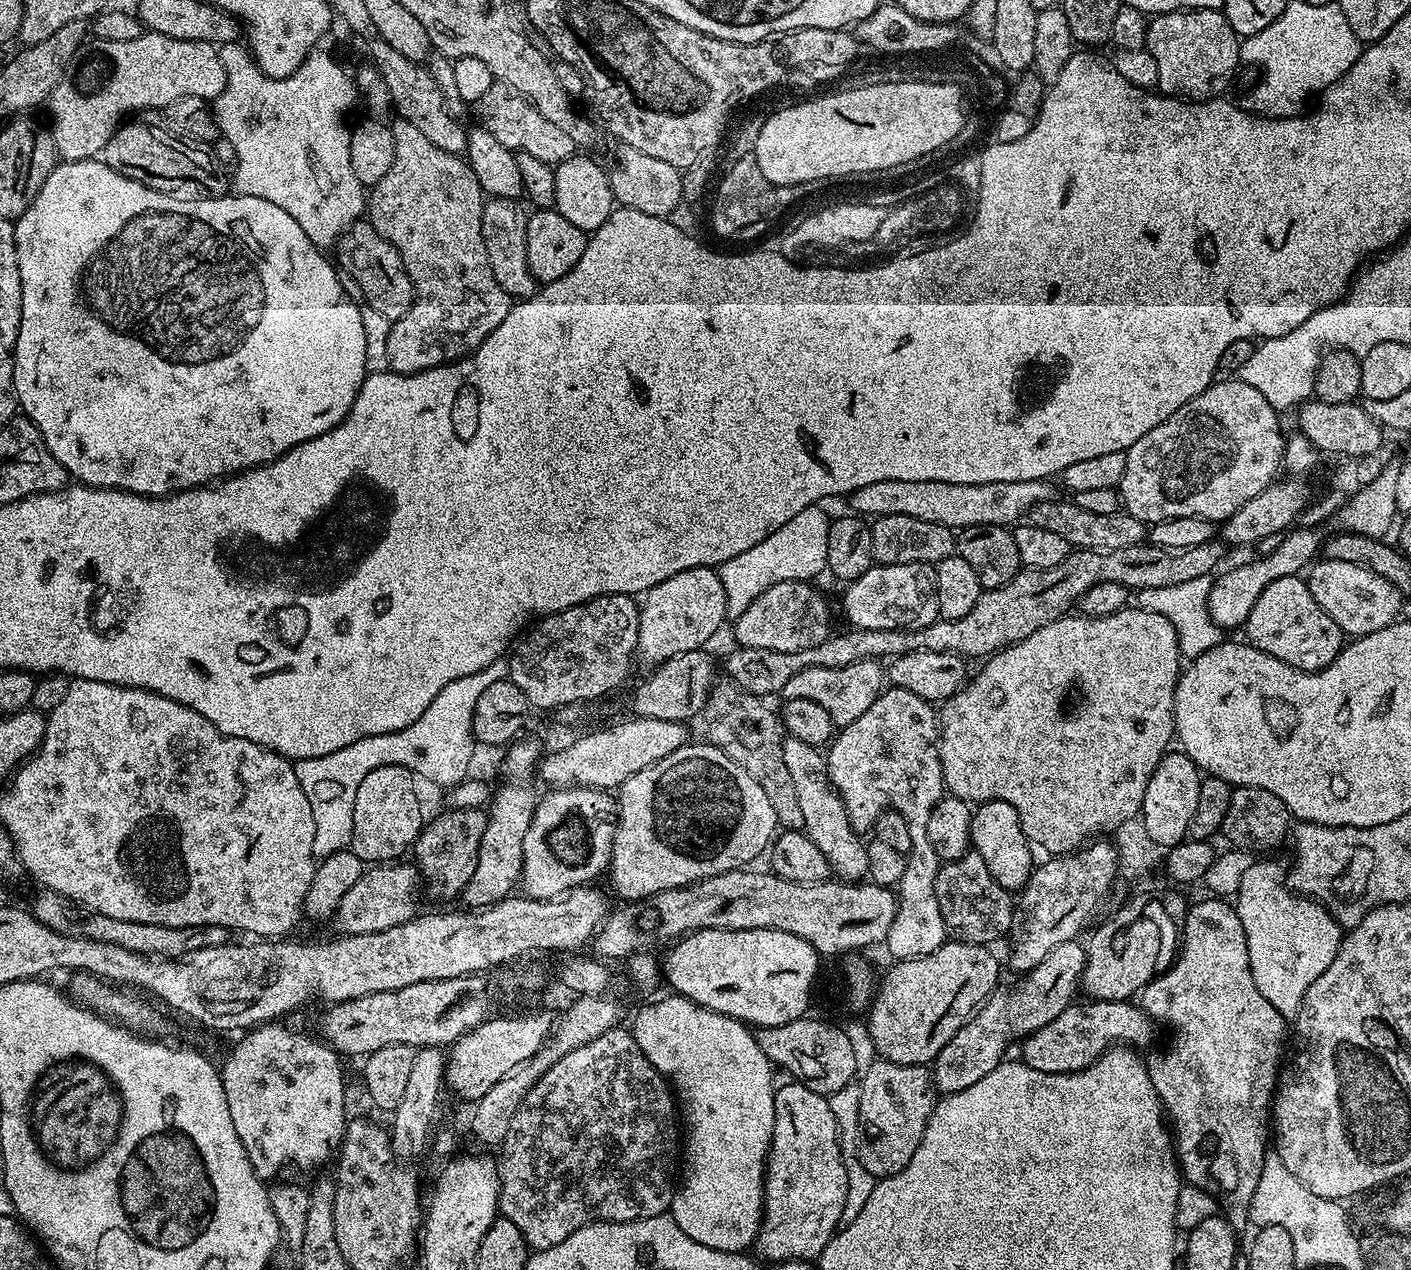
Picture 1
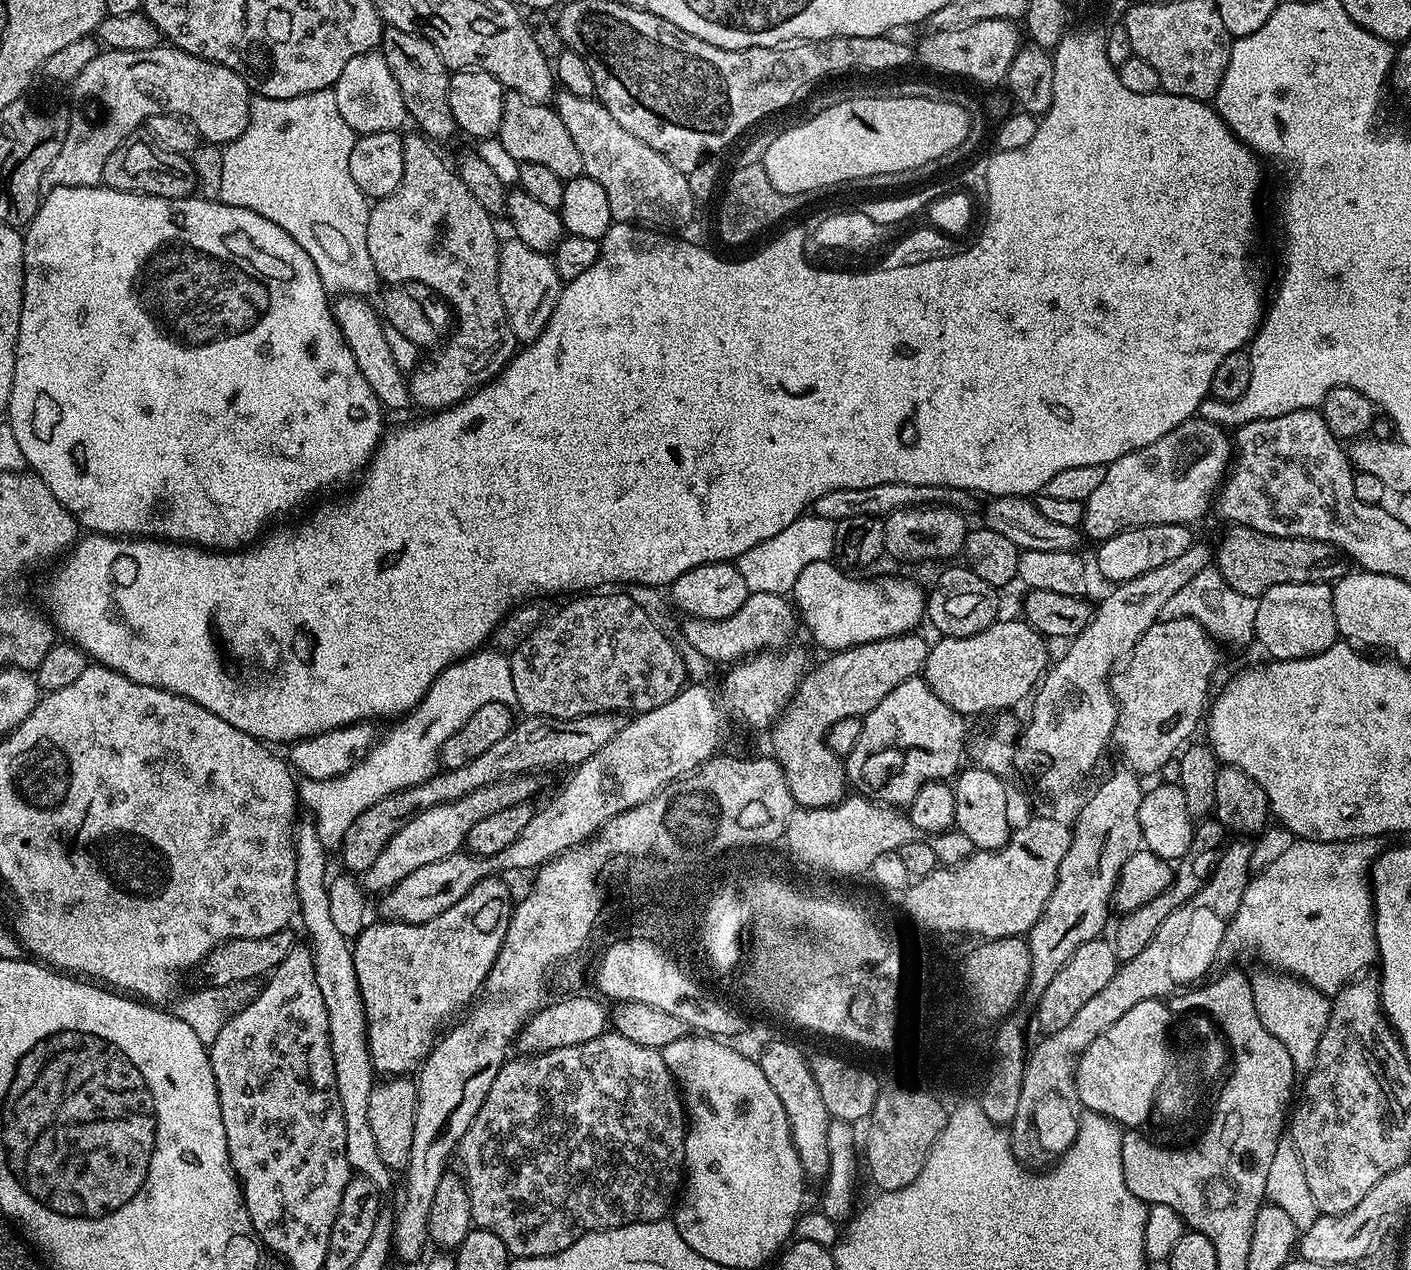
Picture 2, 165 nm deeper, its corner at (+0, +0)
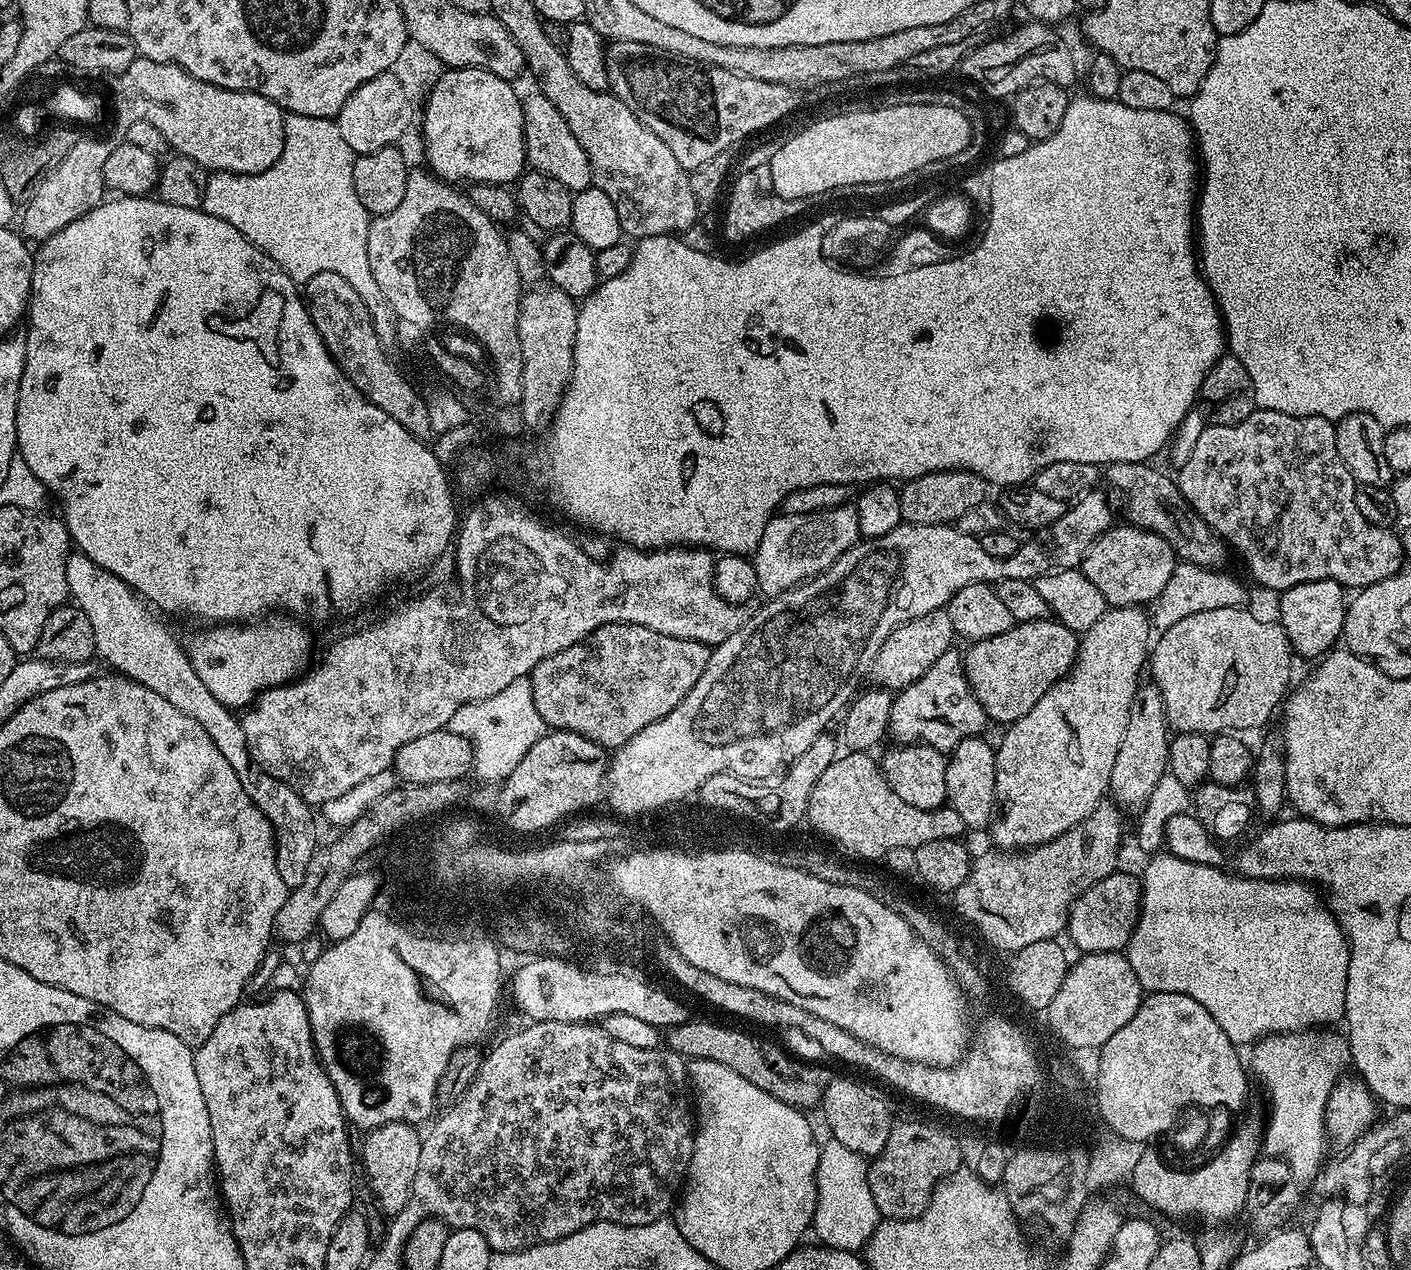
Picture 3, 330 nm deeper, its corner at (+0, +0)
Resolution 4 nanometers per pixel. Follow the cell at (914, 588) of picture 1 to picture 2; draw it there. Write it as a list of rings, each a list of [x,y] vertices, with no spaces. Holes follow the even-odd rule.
[[[832,560],[810,562],[792,587],[790,596],[801,623],[826,652],[837,652],[913,632],[925,619],[927,595],[916,583],[904,578],[858,580],[843,574]]]

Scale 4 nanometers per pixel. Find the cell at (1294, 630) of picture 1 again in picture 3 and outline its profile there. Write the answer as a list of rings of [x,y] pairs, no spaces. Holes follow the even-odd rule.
[[[1333,580],[1302,582],[1279,593],[1278,600],[1280,600],[1278,622],[1286,632],[1286,638],[1297,657],[1320,658],[1337,647],[1344,634],[1344,619],[1348,613],[1346,589],[1338,582]]]

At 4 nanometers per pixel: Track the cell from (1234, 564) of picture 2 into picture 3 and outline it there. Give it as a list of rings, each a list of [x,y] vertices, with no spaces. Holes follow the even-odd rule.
[[[1122,462],[1110,464],[1106,468],[1106,484],[1124,499],[1124,517],[1134,528],[1145,528],[1170,542],[1177,561],[1197,564],[1203,568],[1223,569],[1230,557],[1230,549],[1217,536],[1216,531],[1195,512],[1180,492],[1180,485],[1164,472],[1151,468],[1151,463],[1135,464]]]

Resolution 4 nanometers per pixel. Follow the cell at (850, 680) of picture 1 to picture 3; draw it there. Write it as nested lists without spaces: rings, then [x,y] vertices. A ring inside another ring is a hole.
[[[937,610],[908,620],[893,630],[890,638],[886,638],[874,665],[875,683],[885,689],[899,690],[918,682],[918,678],[922,678],[922,674],[926,674],[926,670],[942,658],[942,654],[949,652],[953,647],[952,640],[956,639],[954,622],[950,622],[947,610]]]

